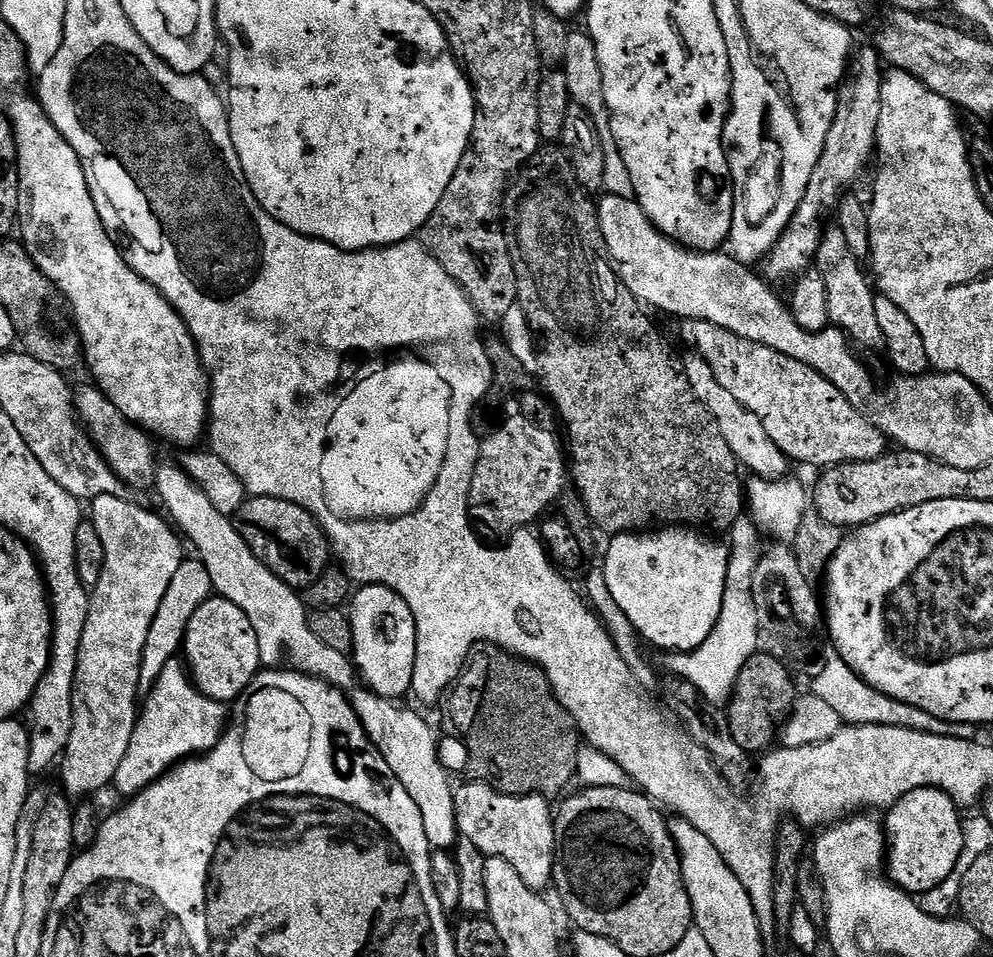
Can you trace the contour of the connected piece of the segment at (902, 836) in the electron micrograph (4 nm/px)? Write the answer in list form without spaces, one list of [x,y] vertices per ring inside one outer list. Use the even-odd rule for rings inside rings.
[[[919,788],[887,809],[886,872],[891,883],[909,894],[925,894],[946,882],[963,852],[961,809],[941,788]]]

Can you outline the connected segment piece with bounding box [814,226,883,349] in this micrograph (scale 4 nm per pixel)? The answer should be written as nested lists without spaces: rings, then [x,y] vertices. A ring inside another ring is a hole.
[[[838,226],[825,229],[820,240],[819,250],[814,261],[817,273],[826,284],[828,298],[829,323],[840,329],[855,345],[866,348],[880,348],[883,345],[879,329],[878,314],[875,313],[874,302],[877,295],[862,274],[861,261],[850,250],[846,236]]]

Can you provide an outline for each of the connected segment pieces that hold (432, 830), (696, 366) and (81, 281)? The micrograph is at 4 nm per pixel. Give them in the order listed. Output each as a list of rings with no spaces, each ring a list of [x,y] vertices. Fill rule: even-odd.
[[[361,689],[353,693],[351,692],[350,703],[364,728],[365,735],[386,759],[390,770],[402,782],[402,786],[406,788],[407,793],[410,794],[410,798],[414,799],[414,802],[417,803],[419,813],[422,814],[422,822],[429,844],[436,850],[451,849],[458,840],[455,791],[453,785],[450,786],[447,776],[449,773],[440,760],[440,742],[438,737],[436,738],[429,724],[414,711],[404,708],[399,709],[395,705],[397,704],[395,701],[387,697],[381,697],[369,689]]]
[[[691,358],[685,361],[685,372],[691,389],[694,390],[695,396],[708,412],[715,418],[715,424],[719,428],[719,433],[726,439],[726,444],[731,452],[735,454],[737,461],[741,467],[752,470],[753,475],[765,480],[781,480],[788,475],[788,467],[790,461],[784,452],[778,450],[778,446],[774,445],[773,439],[769,437],[766,430],[763,429],[762,422],[753,412],[746,410],[734,394],[730,391],[718,386],[717,379],[714,378],[713,371],[704,360],[699,358]]]
[[[16,92],[13,94],[12,97],[8,100],[8,109],[6,109],[6,115],[8,120],[12,123],[12,129],[14,130],[14,134],[16,135],[16,162],[20,170],[20,195],[23,197],[22,204],[23,204],[23,212],[22,212],[22,228],[24,224],[24,237],[22,237],[22,243],[24,248],[28,252],[28,257],[32,259],[37,266],[40,267],[42,270],[42,274],[46,274],[46,278],[50,278],[50,282],[54,282],[56,284],[56,289],[59,290],[60,293],[64,295],[65,301],[74,317],[74,323],[76,325],[77,332],[80,333],[80,343],[82,345],[82,356],[83,359],[86,361],[88,360],[88,368],[92,371],[91,379],[94,381],[96,387],[100,388],[106,394],[106,398],[110,398],[110,402],[114,402],[114,406],[118,406],[118,410],[121,412],[122,415],[129,422],[135,424],[137,428],[144,429],[145,432],[151,434],[153,437],[161,436],[164,440],[169,440],[172,444],[192,444],[188,446],[196,446],[199,440],[202,440],[202,437],[205,435],[206,432],[206,425],[209,423],[210,420],[210,385],[208,383],[208,374],[204,370],[204,364],[200,360],[200,353],[196,351],[196,343],[193,342],[191,334],[188,332],[188,327],[184,325],[184,320],[178,313],[176,312],[175,308],[173,308],[171,302],[169,302],[163,294],[161,294],[154,285],[148,281],[144,280],[139,276],[134,268],[131,268],[128,265],[128,261],[124,258],[124,253],[120,251],[119,248],[116,247],[116,241],[110,235],[109,229],[106,227],[105,221],[102,219],[102,213],[99,208],[97,208],[96,203],[92,201],[92,192],[88,189],[88,179],[84,174],[84,165],[81,164],[80,159],[78,158],[78,154],[68,145],[62,133],[56,129],[55,126],[52,125],[52,120],[47,116],[44,112],[44,107],[41,106],[39,99],[35,95],[27,96],[24,92]]]

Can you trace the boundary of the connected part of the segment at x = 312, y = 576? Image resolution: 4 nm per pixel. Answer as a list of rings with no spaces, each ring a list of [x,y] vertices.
[[[249,495],[236,511],[234,523],[250,550],[281,582],[297,590],[309,588],[330,567],[330,545],[312,513],[282,498]]]

